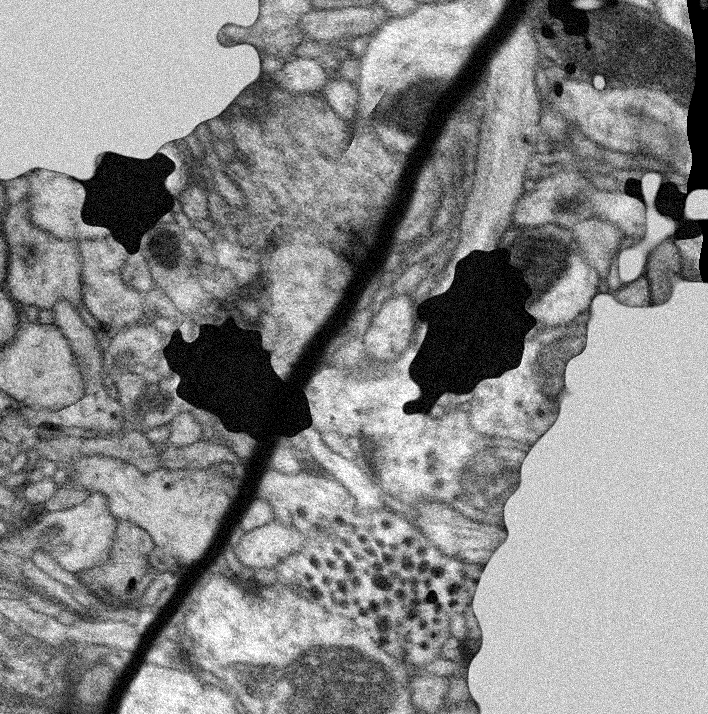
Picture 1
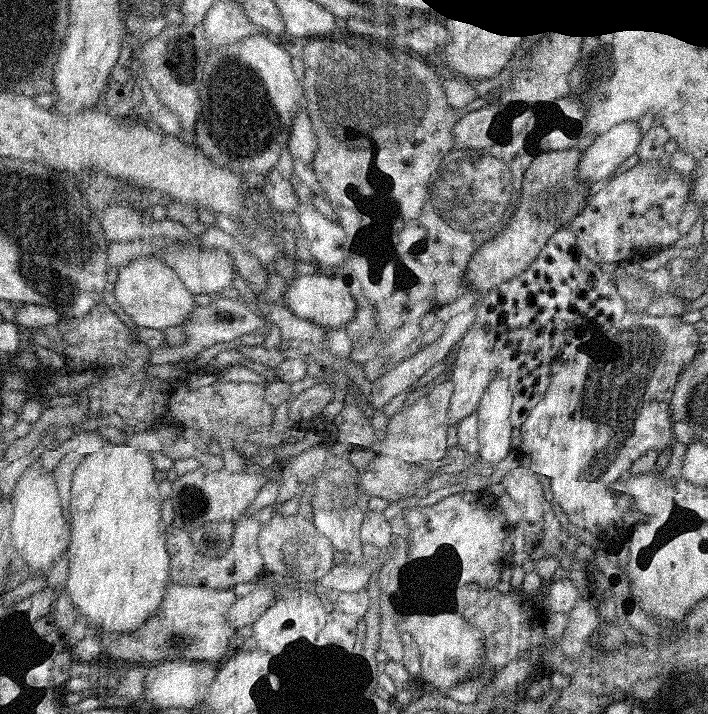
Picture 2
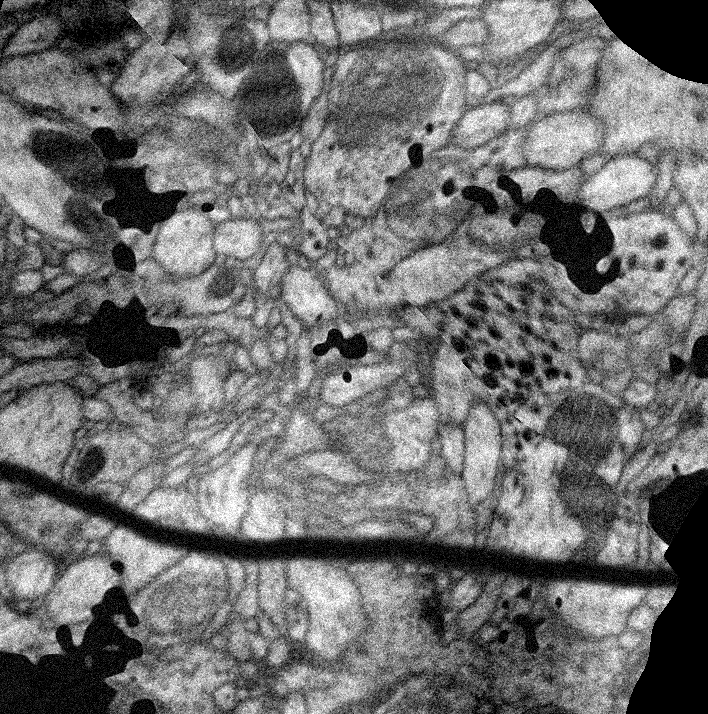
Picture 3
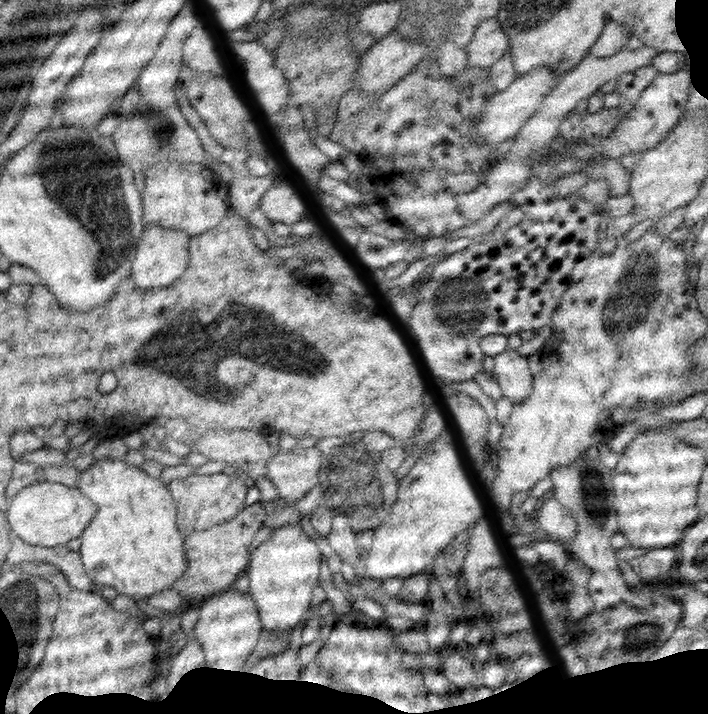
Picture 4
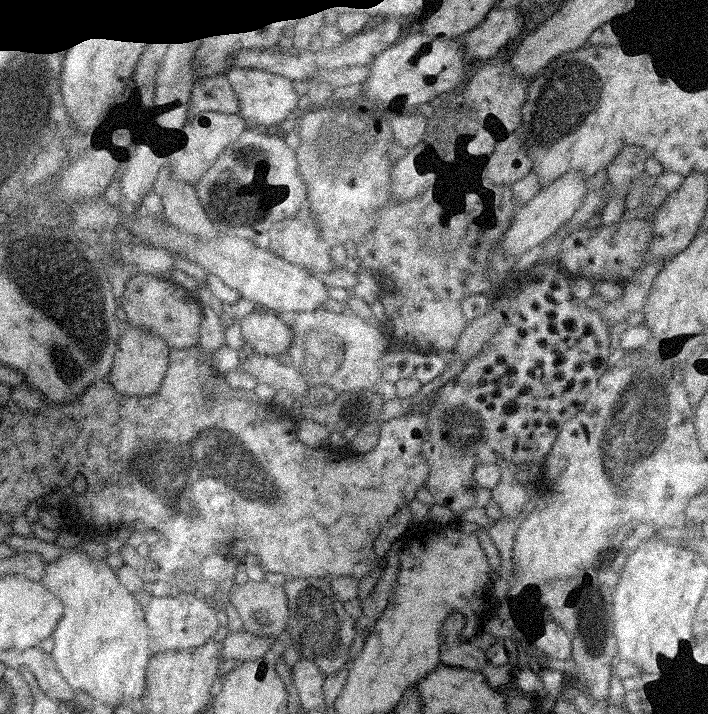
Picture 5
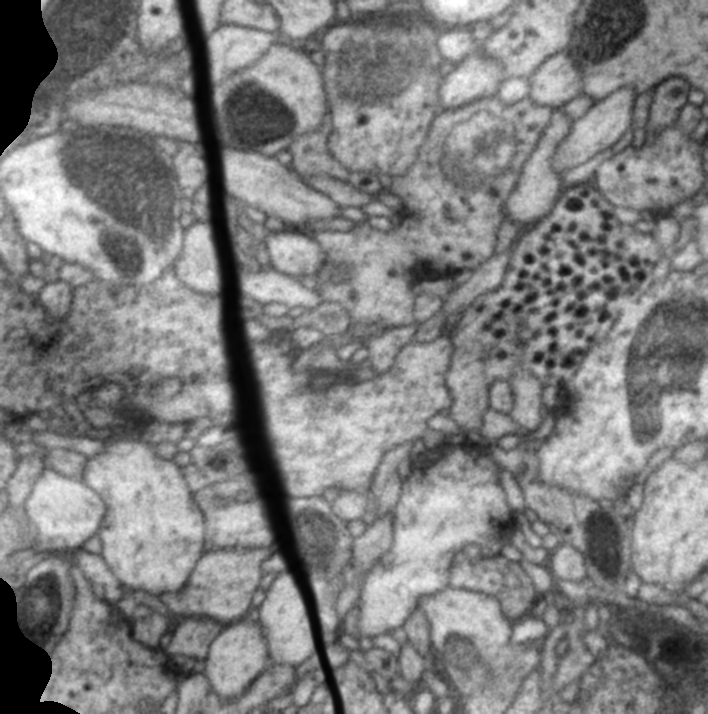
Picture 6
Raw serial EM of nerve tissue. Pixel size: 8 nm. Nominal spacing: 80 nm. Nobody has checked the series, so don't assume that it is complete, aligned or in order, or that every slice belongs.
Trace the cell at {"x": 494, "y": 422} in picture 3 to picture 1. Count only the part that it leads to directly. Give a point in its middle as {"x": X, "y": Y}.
{"x": 264, "y": 547}

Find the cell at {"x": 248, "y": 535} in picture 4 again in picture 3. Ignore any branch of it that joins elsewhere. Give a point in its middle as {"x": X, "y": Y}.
{"x": 52, "y": 514}

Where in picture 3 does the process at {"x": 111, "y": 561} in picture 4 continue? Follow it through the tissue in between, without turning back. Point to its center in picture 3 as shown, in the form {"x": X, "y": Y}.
{"x": 29, "y": 437}

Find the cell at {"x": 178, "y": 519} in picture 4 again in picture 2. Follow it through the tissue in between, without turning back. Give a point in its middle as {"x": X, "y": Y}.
{"x": 243, "y": 562}

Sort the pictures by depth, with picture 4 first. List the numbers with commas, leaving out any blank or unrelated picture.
4, 5, 6, 1, 2, 3

